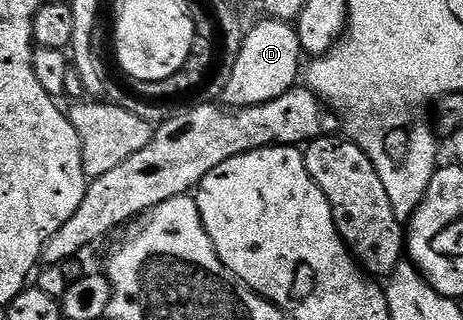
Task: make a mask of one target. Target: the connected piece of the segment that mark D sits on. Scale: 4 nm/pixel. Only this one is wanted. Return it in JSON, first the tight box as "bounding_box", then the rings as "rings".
{"bounding_box":[222,20,304,108],"rings":[[[262,20],[255,27],[248,29],[243,35],[241,52],[233,64],[233,72],[229,76],[229,84],[223,89],[222,105],[227,108],[242,108],[244,106],[256,106],[265,104],[269,100],[277,100],[285,92],[289,92],[301,78],[301,62],[304,57],[303,50],[299,47],[299,31],[292,23],[276,22],[274,20]]]}

